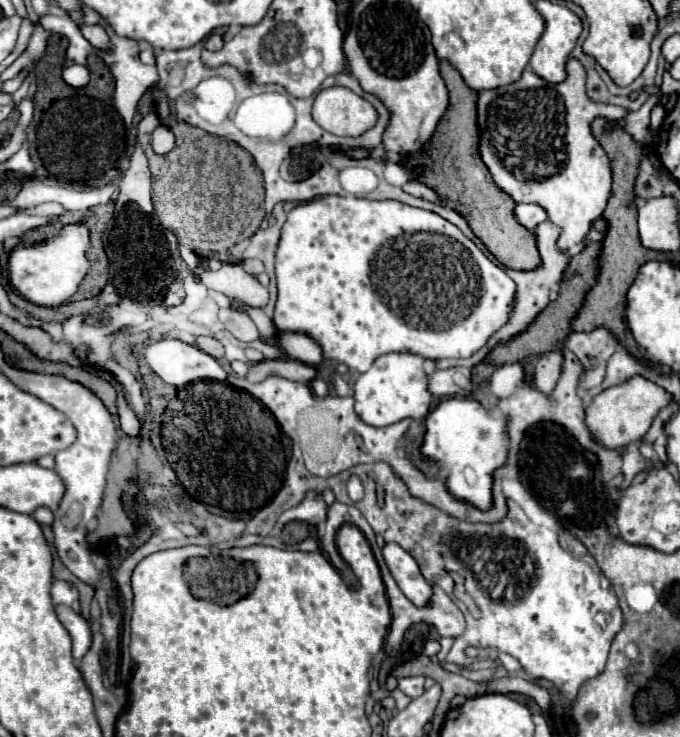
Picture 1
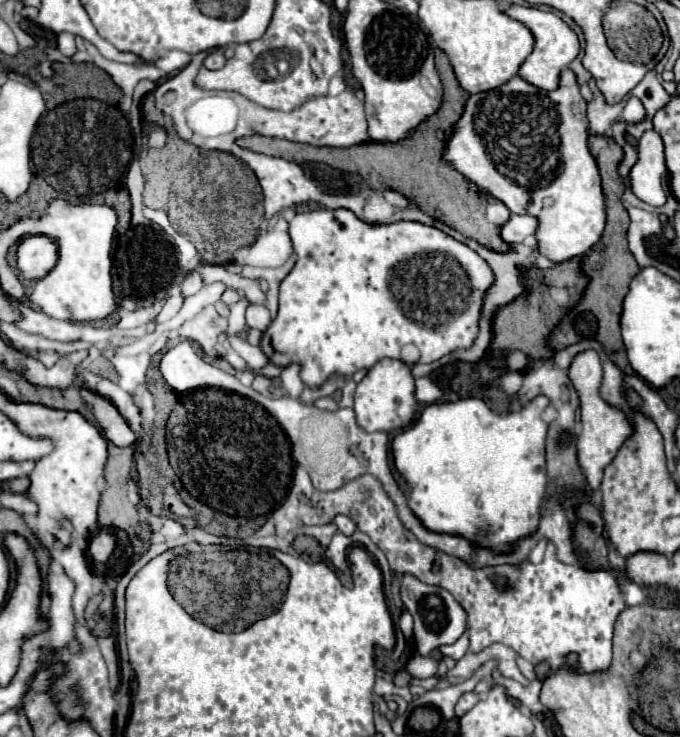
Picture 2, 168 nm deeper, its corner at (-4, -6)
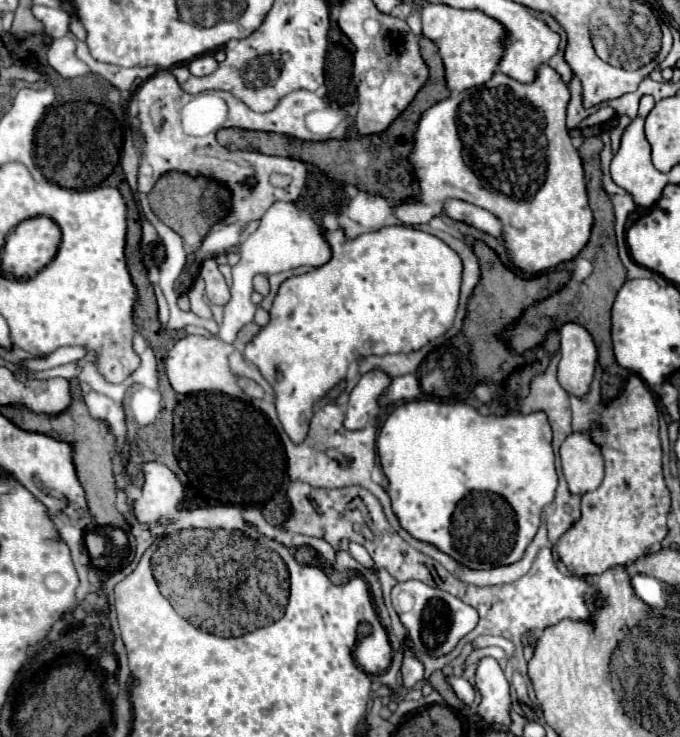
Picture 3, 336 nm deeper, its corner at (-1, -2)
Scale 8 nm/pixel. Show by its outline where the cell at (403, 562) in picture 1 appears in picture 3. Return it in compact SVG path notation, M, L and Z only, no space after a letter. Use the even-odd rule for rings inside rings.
M406 581L406 583L394 585L392 605L394 605L404 629L408 631L408 637L410 637L416 653L428 655L434 659L448 655L458 645L458 641L466 633L470 633L478 623L478 613L474 607L468 607L458 597L454 597L446 591L440 591L436 587L430 587L426 583L420 583L420 581Z

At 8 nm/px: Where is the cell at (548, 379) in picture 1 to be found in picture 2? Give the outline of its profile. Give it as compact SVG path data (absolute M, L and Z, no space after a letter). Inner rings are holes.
M545 395L535 397L533 401L529 401L527 407L523 407L523 411L519 413L509 413L509 415L497 415L493 413L483 399L477 397L469 397L469 399L459 399L459 401L447 401L447 403L433 403L427 405L421 415L417 417L417 421L401 431L395 439L393 439L393 457L395 457L395 467L399 469L399 473L407 479L411 493L409 493L409 507L413 509L413 513L423 521L423 525L431 531L441 531L441 533L457 533L467 537L473 545L481 545L481 547L491 547L495 551L509 551L511 545L525 537L527 533L531 533L537 523L539 523L539 511L541 511L541 503L545 499L547 493L547 469L545 469L545 439L547 439L547 423L541 419L543 409L547 407L549 399Z

